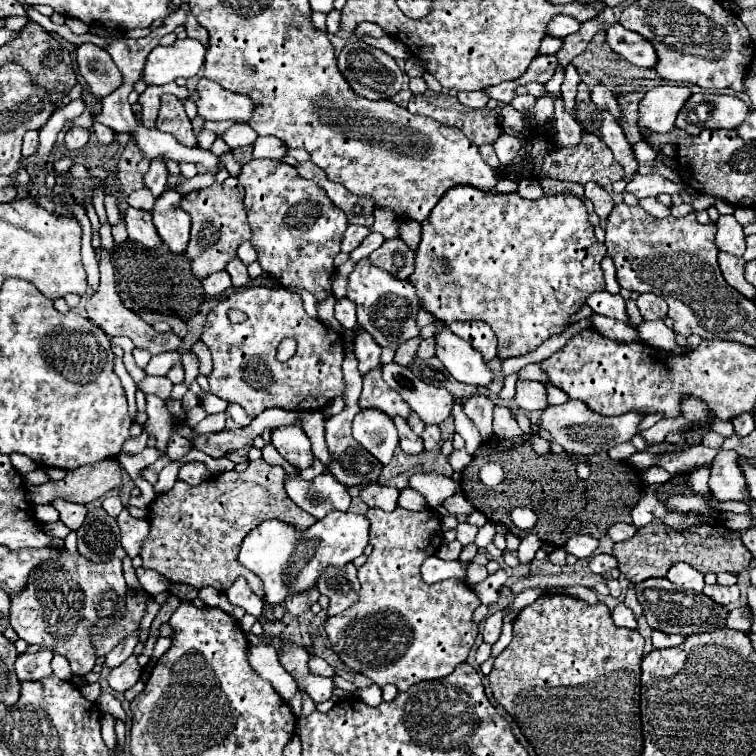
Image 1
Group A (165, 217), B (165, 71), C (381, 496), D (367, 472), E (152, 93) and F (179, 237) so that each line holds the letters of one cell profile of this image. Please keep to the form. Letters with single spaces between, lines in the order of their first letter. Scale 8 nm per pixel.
A F
B
C
D
E

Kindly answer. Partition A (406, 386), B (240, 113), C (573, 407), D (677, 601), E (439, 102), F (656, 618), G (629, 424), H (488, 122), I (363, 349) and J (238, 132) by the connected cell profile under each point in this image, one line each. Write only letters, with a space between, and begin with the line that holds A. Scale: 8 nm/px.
A
B
C G
D F
E H
I
J

